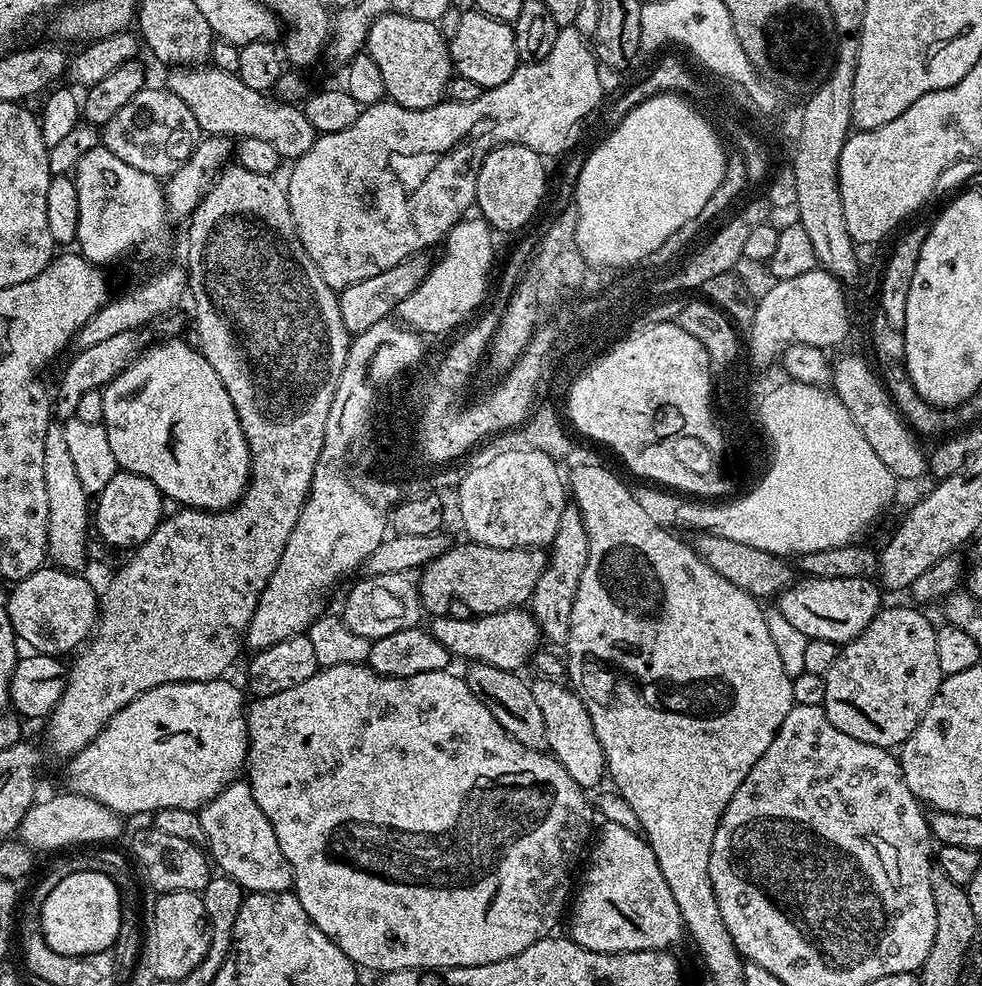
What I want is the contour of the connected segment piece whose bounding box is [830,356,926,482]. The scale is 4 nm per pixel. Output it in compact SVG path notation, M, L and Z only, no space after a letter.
M840 356L831 361L832 378L831 391L846 406L846 414L854 418L854 426L862 430L862 438L870 442L874 454L882 458L886 470L890 470L897 481L916 480L926 472L926 452L916 445L910 429L904 425L904 420L892 409L892 396L881 377L872 373L872 368L860 356Z

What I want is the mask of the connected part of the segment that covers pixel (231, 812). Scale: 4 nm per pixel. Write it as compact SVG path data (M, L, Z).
M227 784L199 813L204 844L223 875L248 892L286 892L292 888L292 868L278 846L278 838L274 838L272 823L254 802L250 785Z

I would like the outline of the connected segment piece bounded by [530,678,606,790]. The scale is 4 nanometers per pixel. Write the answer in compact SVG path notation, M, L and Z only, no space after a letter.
M536 678L530 687L538 701L538 710L542 710L542 722L546 722L547 751L555 756L579 788L591 790L600 779L605 779L606 765L602 742L598 742L598 734L594 734L594 722L590 722L586 706L567 683L557 679Z

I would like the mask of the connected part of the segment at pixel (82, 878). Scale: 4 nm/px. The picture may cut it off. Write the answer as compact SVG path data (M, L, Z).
M83 874L63 878L50 892L40 911L40 932L46 946L67 956L89 956L109 951L119 926L120 894L106 876Z

